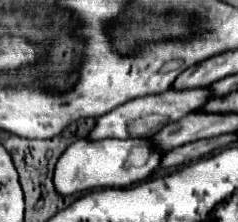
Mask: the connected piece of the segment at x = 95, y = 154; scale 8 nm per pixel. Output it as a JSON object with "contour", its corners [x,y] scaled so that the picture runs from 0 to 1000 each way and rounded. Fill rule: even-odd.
{"contour":[[[441,622],[441,631],[324,631],[307,640],[248,712],[239,748],[231,748],[231,847],[248,874],[282,883],[282,874],[315,874],[315,865],[349,865],[349,856],[382,856],[382,847],[517,847],[517,838],[550,838],[567,820],[592,820],[609,802],[626,802],[643,775],[668,766],[676,748],[676,712],[685,712],[685,676],[651,667],[651,649],[634,649],[634,622],[592,622],[626,667],[626,721],[609,748],[592,757],[550,757],[534,748],[534,694],[550,676],[550,658],[576,649],[576,631],[492,631],[492,622]]]}

